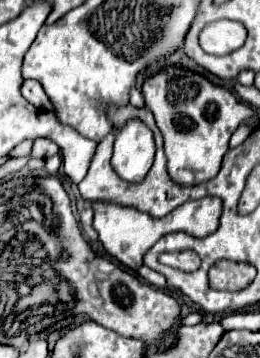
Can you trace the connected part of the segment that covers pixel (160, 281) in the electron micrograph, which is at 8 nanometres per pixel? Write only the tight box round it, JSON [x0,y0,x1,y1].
[138,266,164,288]

